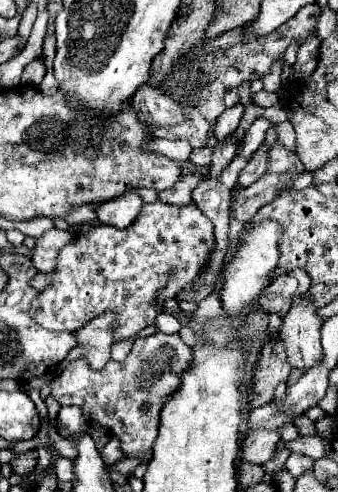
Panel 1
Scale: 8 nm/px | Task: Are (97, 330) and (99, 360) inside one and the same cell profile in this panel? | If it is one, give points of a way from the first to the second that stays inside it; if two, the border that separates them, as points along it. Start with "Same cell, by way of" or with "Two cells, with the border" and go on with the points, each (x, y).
Same cell, by way of (103, 345)

